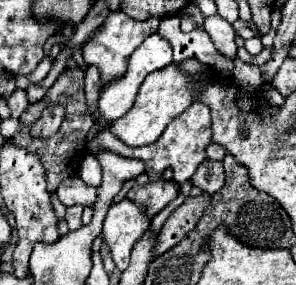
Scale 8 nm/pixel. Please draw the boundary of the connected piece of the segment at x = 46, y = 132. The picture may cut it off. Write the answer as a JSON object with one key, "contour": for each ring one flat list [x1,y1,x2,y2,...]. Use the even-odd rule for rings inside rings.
{"contour":[[48,106,42,116,32,126,32,136,36,138,49,138,58,132,64,119,64,108,62,106]]}

